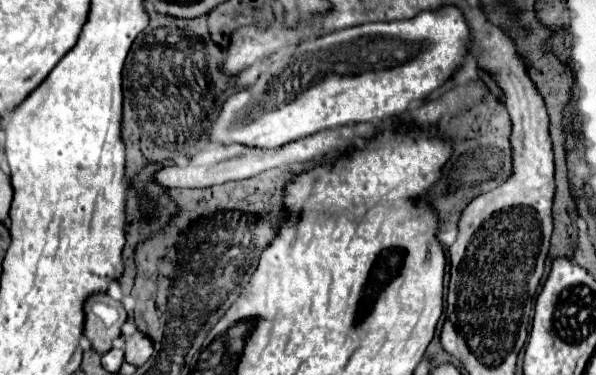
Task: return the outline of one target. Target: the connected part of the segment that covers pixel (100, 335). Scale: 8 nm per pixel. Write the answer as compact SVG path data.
M86 305L86 327L84 327L84 335L90 339L92 349L100 355L104 355L108 349L112 349L112 341L116 337L120 337L120 327L124 321L118 321L112 329L108 329Z

